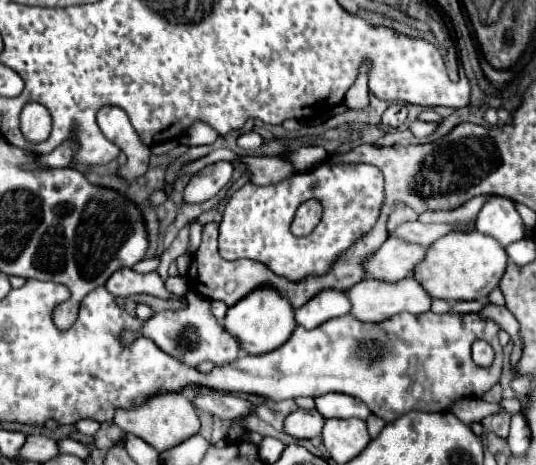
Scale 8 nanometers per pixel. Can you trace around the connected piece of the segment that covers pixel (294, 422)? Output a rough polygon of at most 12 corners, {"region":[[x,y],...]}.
{"region":[[313,409],[285,417],[283,431],[295,439],[321,435],[323,417]]}

